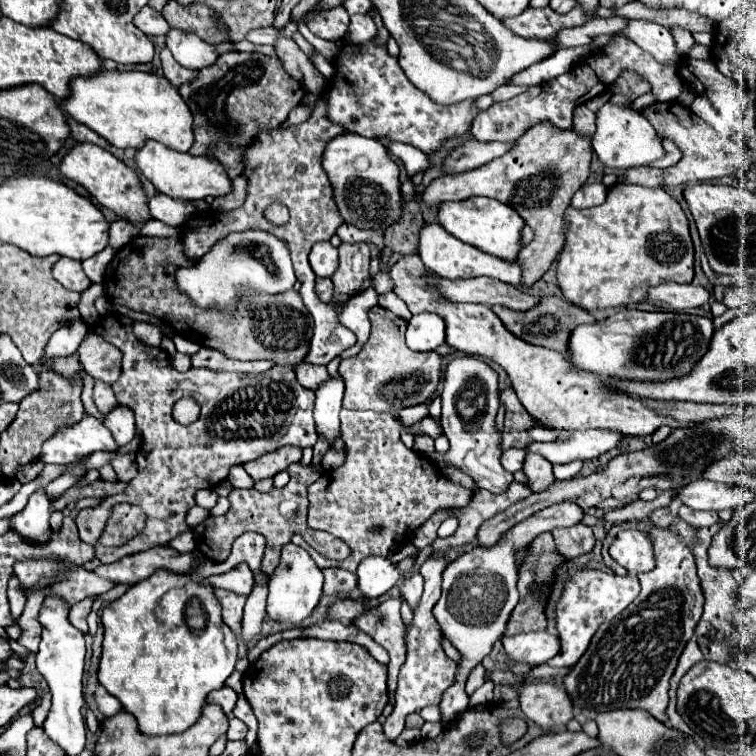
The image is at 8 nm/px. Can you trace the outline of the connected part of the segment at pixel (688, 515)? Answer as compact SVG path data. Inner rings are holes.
M682 505L678 509L678 513L682 515L682 519L686 519L694 527L708 527L708 525L718 523L718 513L716 511L696 511L696 509L690 509L690 507Z

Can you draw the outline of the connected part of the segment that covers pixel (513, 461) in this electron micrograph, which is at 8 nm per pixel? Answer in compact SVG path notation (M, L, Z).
M508 449L508 451L502 453L502 459L500 461L502 461L502 465L504 465L506 471L516 473L516 471L522 469L524 457L526 457L526 451L522 451L522 449Z

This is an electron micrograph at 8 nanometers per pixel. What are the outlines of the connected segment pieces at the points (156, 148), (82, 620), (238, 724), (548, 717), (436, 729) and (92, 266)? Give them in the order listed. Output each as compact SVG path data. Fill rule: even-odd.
M148 141L144 149L136 151L136 165L140 173L148 181L152 181L158 193L164 193L170 197L184 197L184 199L196 201L206 197L222 197L232 191L232 181L228 179L226 169L220 161L208 159L208 157L194 157L190 153L180 153L158 141Z
M94 597L90 599L82 599L78 605L74 605L72 609L70 609L70 619L74 621L72 625L76 625L80 631L88 631L88 625L86 625L86 617L88 617L88 613L90 613L90 609L92 609L92 603L94 603Z
M232 719L232 721L230 721L230 729L228 729L226 737L234 741L234 739L244 739L244 737L246 737L246 733L248 733L248 727L246 727L240 719Z
M538 681L524 683L518 691L520 709L524 715L544 729L562 731L566 723L572 719L572 699L560 683Z
M425 722L420 729L421 737L424 739L435 739L442 731L443 726L440 722Z
M106 247L106 249L100 251L98 255L86 259L82 265L84 265L84 271L88 273L88 277L94 281L94 283L102 283L104 279L104 269L110 265L117 250L114 247Z

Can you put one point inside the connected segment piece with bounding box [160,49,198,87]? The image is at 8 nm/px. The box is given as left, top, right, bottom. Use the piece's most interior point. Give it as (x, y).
(173, 71)

